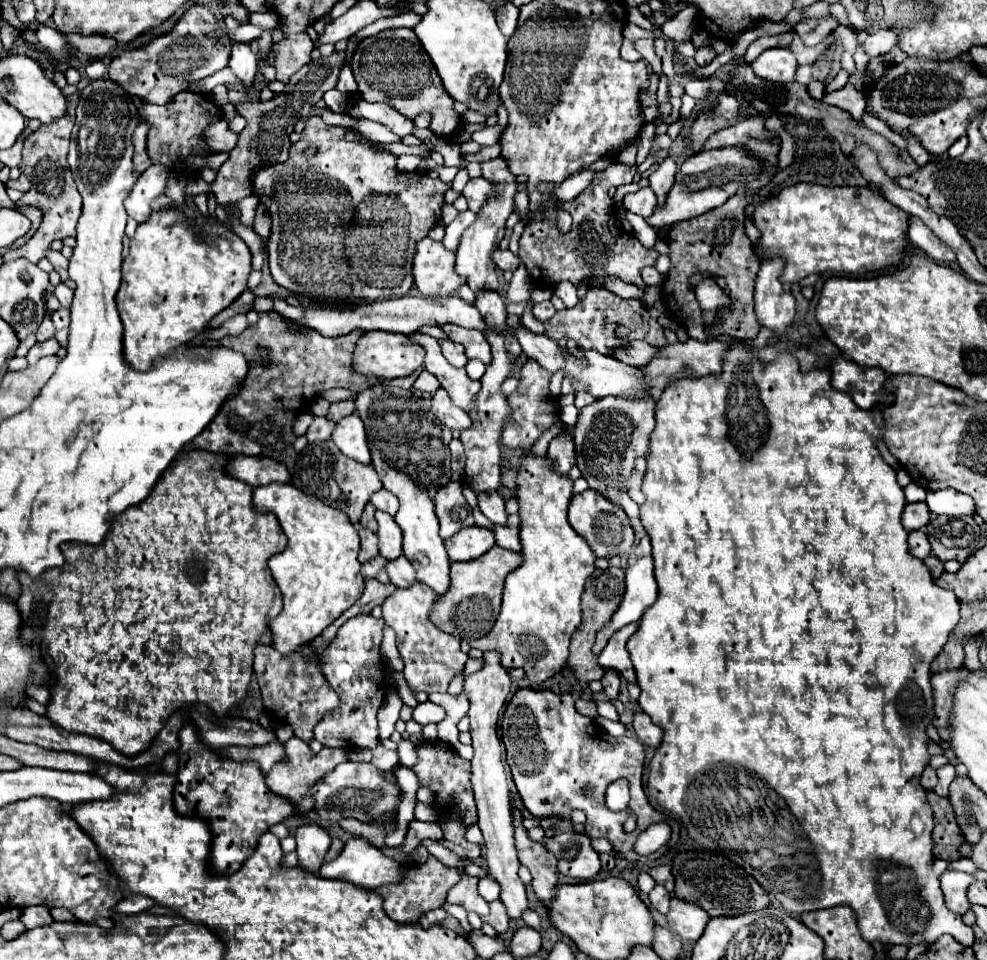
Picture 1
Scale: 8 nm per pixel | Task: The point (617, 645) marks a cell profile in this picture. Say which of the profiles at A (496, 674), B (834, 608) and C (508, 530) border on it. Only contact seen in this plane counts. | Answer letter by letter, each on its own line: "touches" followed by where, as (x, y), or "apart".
A: apart
B: touches (629, 655)
C: apart

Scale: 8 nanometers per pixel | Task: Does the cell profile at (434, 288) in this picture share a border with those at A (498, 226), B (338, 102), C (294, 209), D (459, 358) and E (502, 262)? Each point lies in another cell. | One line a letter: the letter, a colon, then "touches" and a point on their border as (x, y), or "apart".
A: touches (456, 270)
B: apart
C: touches (413, 259)
D: apart
E: apart

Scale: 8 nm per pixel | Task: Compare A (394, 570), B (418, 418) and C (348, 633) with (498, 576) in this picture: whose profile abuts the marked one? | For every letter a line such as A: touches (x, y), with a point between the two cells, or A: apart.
A: apart
B: touches (449, 580)
C: apart

